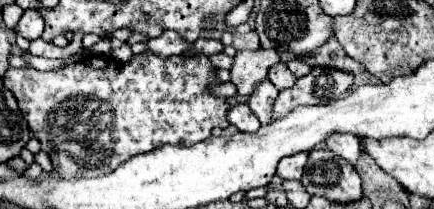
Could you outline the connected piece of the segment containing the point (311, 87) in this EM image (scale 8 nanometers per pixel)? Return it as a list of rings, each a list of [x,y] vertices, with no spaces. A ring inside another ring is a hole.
[[[314,67],[306,77],[300,77],[294,87],[278,93],[272,117],[280,119],[298,105],[324,105],[336,101],[348,91],[348,85],[352,85],[352,75],[328,67]]]

